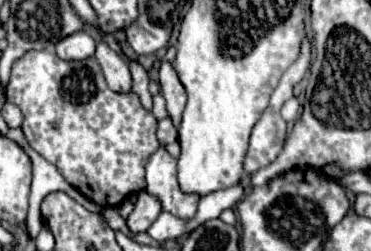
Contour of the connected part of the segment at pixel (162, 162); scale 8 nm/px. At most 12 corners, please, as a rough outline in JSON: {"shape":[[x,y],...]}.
{"shape":[[158,148],[146,190],[178,218],[194,218],[198,196],[182,194],[176,158]]}

